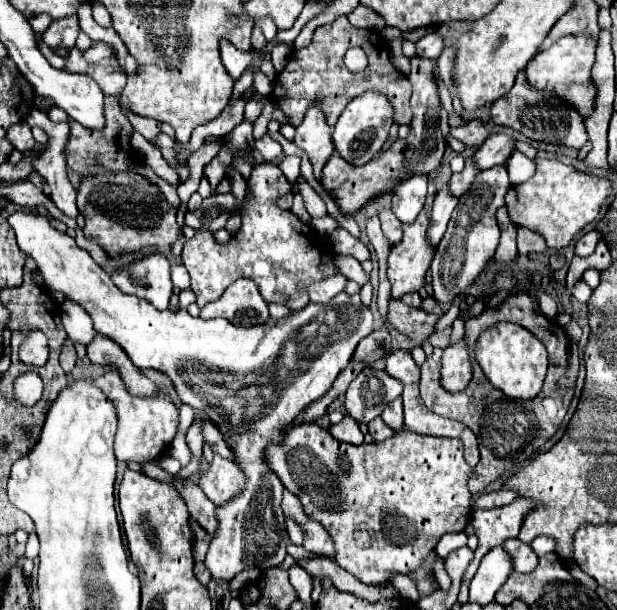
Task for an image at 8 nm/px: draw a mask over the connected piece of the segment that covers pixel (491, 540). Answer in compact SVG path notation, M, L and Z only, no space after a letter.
M516 498L512 504L496 508L496 510L477 509L473 512L470 524L475 529L478 546L474 551L474 558L466 569L464 582L470 584L480 562L488 550L498 546L506 538L516 538L524 518L538 508L538 502L530 498Z

